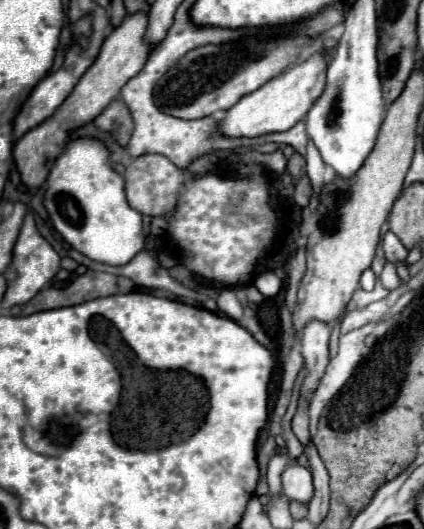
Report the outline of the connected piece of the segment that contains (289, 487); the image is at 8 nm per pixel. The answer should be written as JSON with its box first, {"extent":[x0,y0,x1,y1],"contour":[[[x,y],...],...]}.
{"extent":[281,464,313,504],"contour":[[[299,464],[287,466],[281,474],[283,482],[283,492],[289,500],[299,500],[307,504],[313,496],[313,482],[311,482],[311,472]]]}

